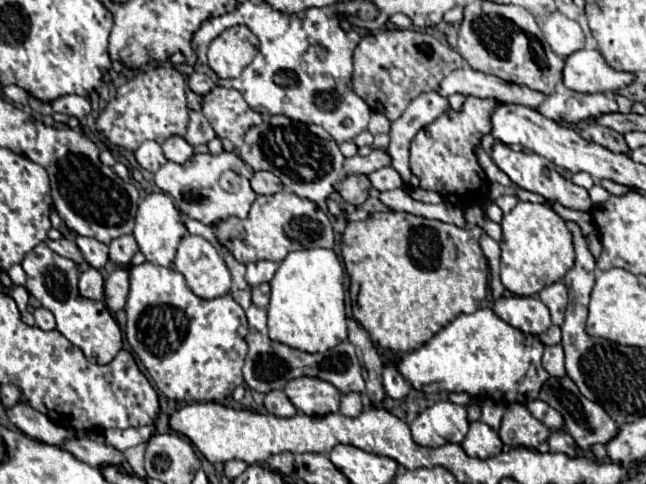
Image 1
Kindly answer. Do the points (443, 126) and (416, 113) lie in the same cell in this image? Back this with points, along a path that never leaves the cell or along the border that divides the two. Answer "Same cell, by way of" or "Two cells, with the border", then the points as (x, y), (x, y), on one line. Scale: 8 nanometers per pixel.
Two cells, with the border (414, 175), (410, 167), (410, 145), (413, 138), (425, 126), (434, 122), (441, 114), (450, 109)

